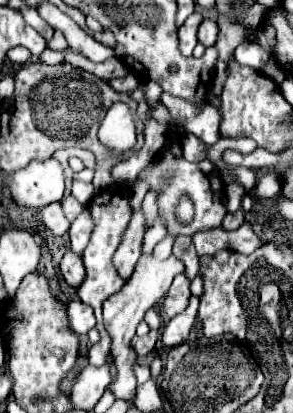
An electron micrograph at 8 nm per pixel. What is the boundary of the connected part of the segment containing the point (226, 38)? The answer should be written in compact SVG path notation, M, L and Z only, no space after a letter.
M219 17L217 19L217 25L219 25L219 35L217 35L217 51L219 51L219 59L217 59L217 65L215 65L215 81L217 83L225 83L225 77L227 77L227 67L229 67L229 59L233 55L233 49L243 41L243 25L235 25L231 23L227 17Z

